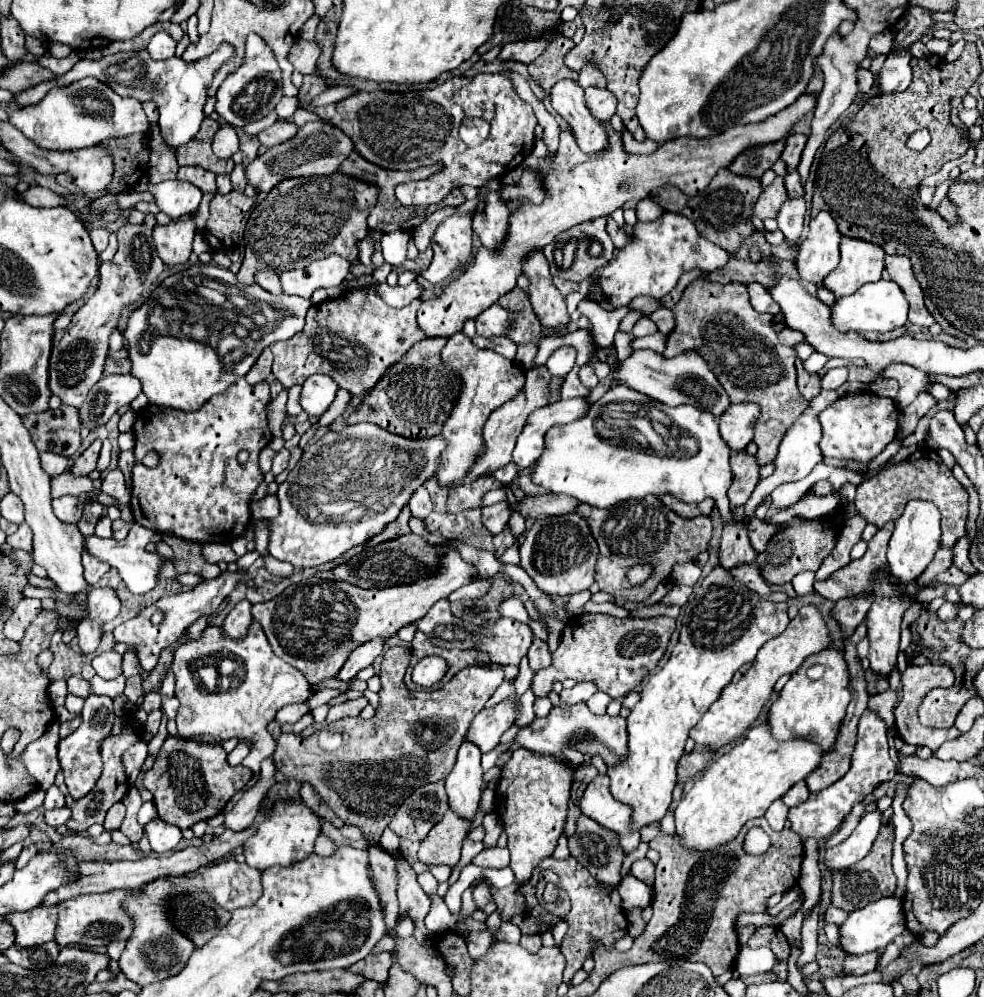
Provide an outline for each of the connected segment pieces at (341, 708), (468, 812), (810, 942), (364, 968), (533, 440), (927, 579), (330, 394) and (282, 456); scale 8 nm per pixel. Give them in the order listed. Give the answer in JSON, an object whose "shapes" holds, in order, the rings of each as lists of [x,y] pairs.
{"shapes":[[[[364,696],[354,699],[354,701],[338,703],[338,705],[334,705],[334,707],[330,709],[330,713],[328,713],[328,717],[326,717],[326,723],[334,723],[334,721],[338,721],[342,719],[342,717],[356,717],[366,703],[368,703],[368,700]]],[[[464,741],[458,751],[458,761],[452,773],[446,777],[446,793],[450,807],[454,807],[460,817],[472,819],[478,809],[482,789],[484,783],[480,769],[480,751],[474,743]]],[[[816,907],[808,915],[804,915],[804,923],[802,923],[802,955],[797,960],[798,969],[804,964],[807,964],[808,961],[814,961],[818,919],[820,919],[820,907]]],[[[380,953],[380,955],[368,955],[366,959],[354,963],[354,967],[348,967],[346,973],[360,975],[364,979],[374,979],[374,981],[386,981],[388,979],[388,969],[392,965],[390,953]]],[[[572,397],[534,411],[528,417],[528,423],[520,433],[512,452],[512,461],[516,463],[516,467],[518,469],[530,467],[542,455],[542,447],[546,447],[544,445],[546,431],[554,425],[566,425],[582,419],[590,411],[590,405],[592,403],[588,401],[588,397]]],[[[938,549],[934,561],[932,561],[932,563],[928,565],[928,569],[920,575],[918,583],[920,583],[920,585],[924,585],[924,583],[934,583],[936,577],[938,577],[940,573],[944,573],[950,565],[952,565],[952,551],[950,551],[950,549]]],[[[310,375],[302,385],[300,405],[308,415],[320,417],[336,399],[338,385],[328,375]]],[[[280,449],[274,457],[274,463],[272,463],[272,473],[278,475],[282,473],[286,467],[288,467],[288,461],[290,461],[290,451],[288,449]]]]}

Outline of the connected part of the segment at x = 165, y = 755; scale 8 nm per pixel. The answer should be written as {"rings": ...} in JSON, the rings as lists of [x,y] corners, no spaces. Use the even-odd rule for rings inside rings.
{"rings":[[[168,737],[160,747],[156,763],[146,771],[144,785],[154,795],[158,817],[166,823],[180,827],[182,831],[198,821],[206,821],[226,807],[230,797],[246,787],[252,779],[252,771],[244,765],[232,767],[226,759],[222,745],[196,743],[182,737]]]}

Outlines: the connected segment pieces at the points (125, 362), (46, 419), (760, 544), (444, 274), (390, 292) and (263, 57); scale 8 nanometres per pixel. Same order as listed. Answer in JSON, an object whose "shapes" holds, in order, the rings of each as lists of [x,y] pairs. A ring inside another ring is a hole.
{"shapes":[[[[120,349],[112,361],[106,361],[104,375],[114,375],[114,373],[130,373],[130,355],[128,349]]],[[[60,405],[60,409],[56,409],[56,411],[48,409],[44,413],[26,415],[22,419],[24,419],[38,451],[54,451],[54,453],[68,455],[68,457],[78,451],[78,447],[80,447],[80,419],[78,419],[78,409],[76,407]]],[[[756,517],[750,519],[750,523],[748,523],[748,535],[750,535],[750,543],[756,549],[756,553],[762,553],[764,551],[766,543],[772,539],[774,533],[778,533],[780,527],[782,527],[780,523],[774,523],[772,525],[772,523],[762,523]]],[[[478,199],[466,201],[450,219],[444,219],[434,231],[430,241],[434,259],[432,265],[422,273],[422,277],[430,283],[442,283],[452,273],[470,263],[474,237],[470,211],[476,209],[476,203]]],[[[412,281],[410,285],[390,287],[387,283],[380,285],[378,290],[383,301],[386,301],[390,307],[396,307],[396,309],[402,309],[406,307],[412,299],[418,299],[422,289],[416,281]]],[[[248,35],[242,67],[236,73],[228,75],[216,93],[216,113],[228,123],[244,127],[250,121],[264,119],[270,111],[274,111],[276,103],[282,97],[282,73],[278,61],[274,59],[274,53],[270,51],[270,47],[266,47],[266,43],[262,43],[260,35]]]]}

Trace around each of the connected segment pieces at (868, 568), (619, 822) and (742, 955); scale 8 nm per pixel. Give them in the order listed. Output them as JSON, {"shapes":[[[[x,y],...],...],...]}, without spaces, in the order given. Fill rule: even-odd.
{"shapes":[[[[892,523],[888,527],[882,527],[872,537],[870,547],[862,559],[856,559],[850,565],[838,569],[824,581],[814,581],[814,591],[818,591],[822,597],[832,599],[832,601],[838,601],[842,597],[860,595],[862,591],[870,591],[872,573],[880,571],[886,565],[884,553],[886,553],[892,531],[894,531]]],[[[594,777],[580,799],[580,809],[586,817],[618,833],[624,853],[632,853],[640,845],[640,831],[630,827],[630,807],[626,807],[626,803],[614,801],[608,791],[608,783],[608,777]]],[[[748,945],[740,947],[738,953],[738,973],[740,977],[756,975],[756,973],[768,973],[778,963],[778,957],[772,953],[770,947],[758,947],[750,949]]]]}

